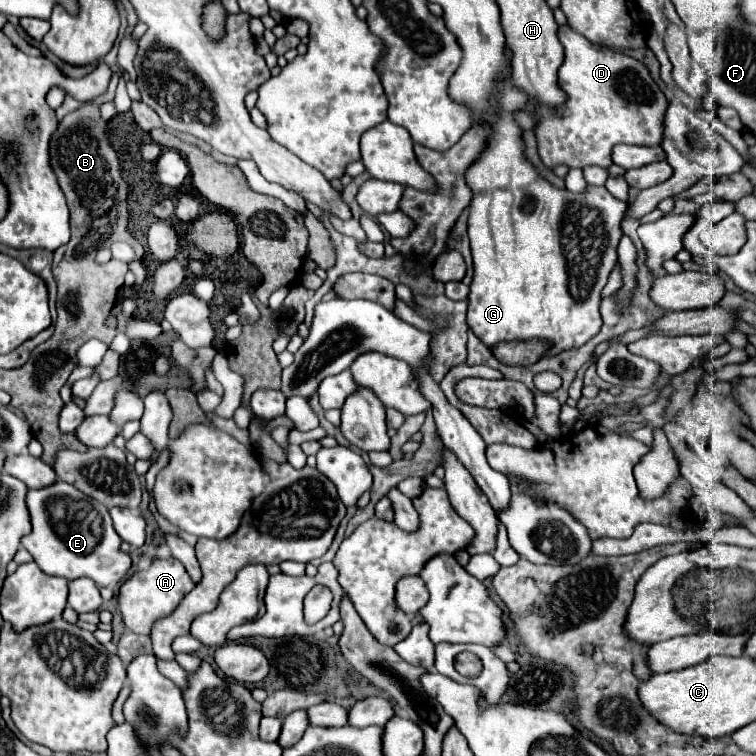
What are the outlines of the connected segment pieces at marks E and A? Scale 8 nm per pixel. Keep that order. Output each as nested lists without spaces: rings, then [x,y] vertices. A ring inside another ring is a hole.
[[[55,482],[41,490],[27,492],[27,508],[31,512],[33,530],[21,540],[31,552],[39,568],[49,576],[63,576],[67,580],[91,578],[99,588],[115,586],[131,568],[131,558],[121,552],[121,538],[113,530],[109,512],[103,504],[91,500],[75,486]]]
[[[177,558],[167,560],[153,560],[147,570],[135,572],[129,580],[125,580],[119,588],[119,610],[125,622],[125,628],[129,628],[135,634],[151,634],[151,626],[159,618],[167,618],[175,606],[179,606],[181,598],[185,598],[195,588],[195,582],[191,582],[191,576],[185,572],[183,564]]]

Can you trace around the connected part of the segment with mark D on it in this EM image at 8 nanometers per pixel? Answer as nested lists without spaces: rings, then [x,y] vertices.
[[[569,26],[559,28],[559,40],[565,48],[565,60],[559,68],[559,84],[569,94],[569,100],[559,114],[543,112],[543,122],[537,130],[539,156],[547,168],[565,164],[569,168],[611,166],[611,148],[615,144],[661,146],[663,114],[667,98],[653,82],[643,62],[605,46],[593,44]]]

